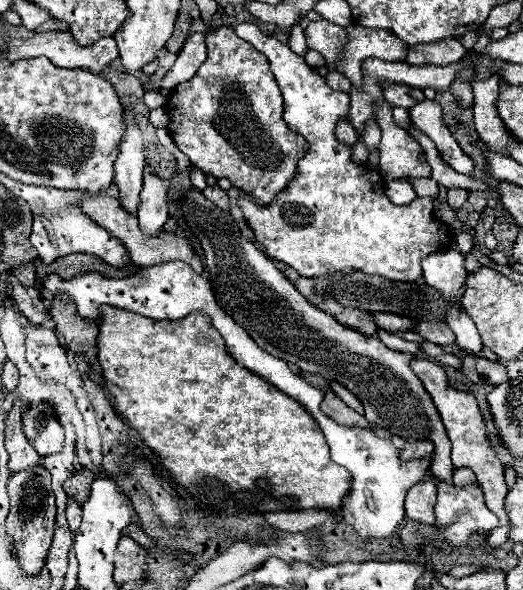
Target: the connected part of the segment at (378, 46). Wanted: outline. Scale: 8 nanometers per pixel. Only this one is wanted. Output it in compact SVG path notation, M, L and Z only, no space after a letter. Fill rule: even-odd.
M349 24L349 42L345 44L343 52L343 68L339 70L345 74L354 87L361 87L363 76L361 74L361 62L365 58L385 58L385 60L405 60L409 46L393 36L393 32L383 28L367 28L361 24Z

